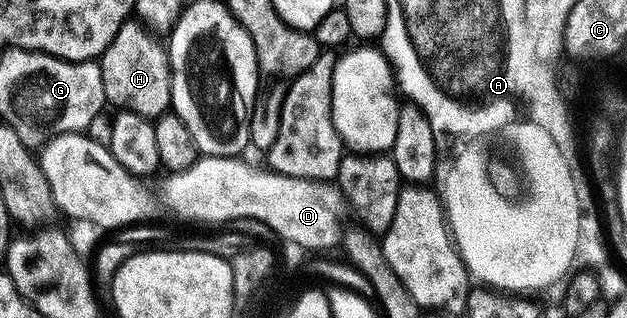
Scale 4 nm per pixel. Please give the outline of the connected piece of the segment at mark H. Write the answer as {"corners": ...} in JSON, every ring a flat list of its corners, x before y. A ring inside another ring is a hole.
{"corners":[[130,21,122,25,119,33,115,33,111,45,107,45,107,49,99,56,99,62,103,77,103,93,106,104,110,108,113,106,113,109,130,111,150,121,155,121,170,110,173,102,171,93,173,75,169,72,169,52,166,44,142,26,140,22]]}

